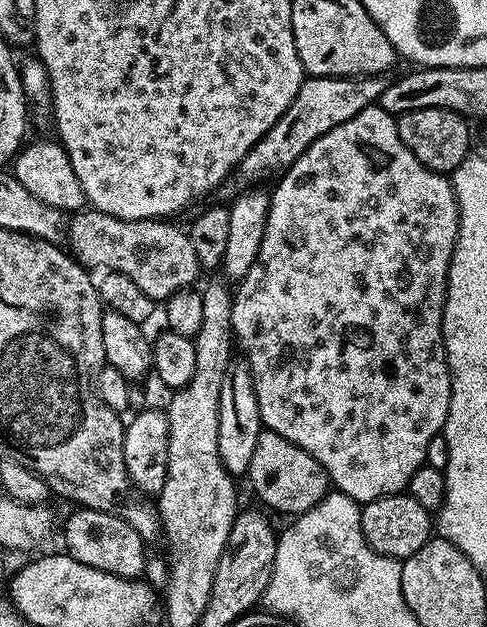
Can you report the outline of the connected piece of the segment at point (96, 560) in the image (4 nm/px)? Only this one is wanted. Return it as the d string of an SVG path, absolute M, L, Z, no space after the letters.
M81 507L73 511L75 513L66 523L65 552L88 567L108 571L117 577L138 579L143 576L148 556L147 546L142 536L123 517L118 516L117 513L105 513Z

